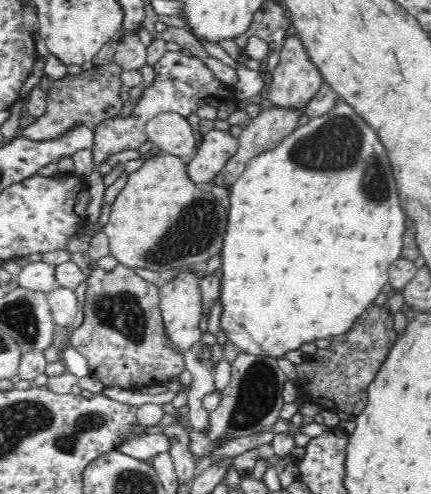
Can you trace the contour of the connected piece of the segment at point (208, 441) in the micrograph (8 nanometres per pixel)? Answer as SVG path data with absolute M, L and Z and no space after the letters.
M240 357L240 359L244 363L236 363L236 359L232 362L230 382L225 389L220 390L218 405L207 411L208 429L203 431L192 426L188 428L186 447L195 463L236 437L246 437L273 428L280 419L279 413L284 404L282 390L286 383L286 374L282 369L278 369L278 363L272 357Z

